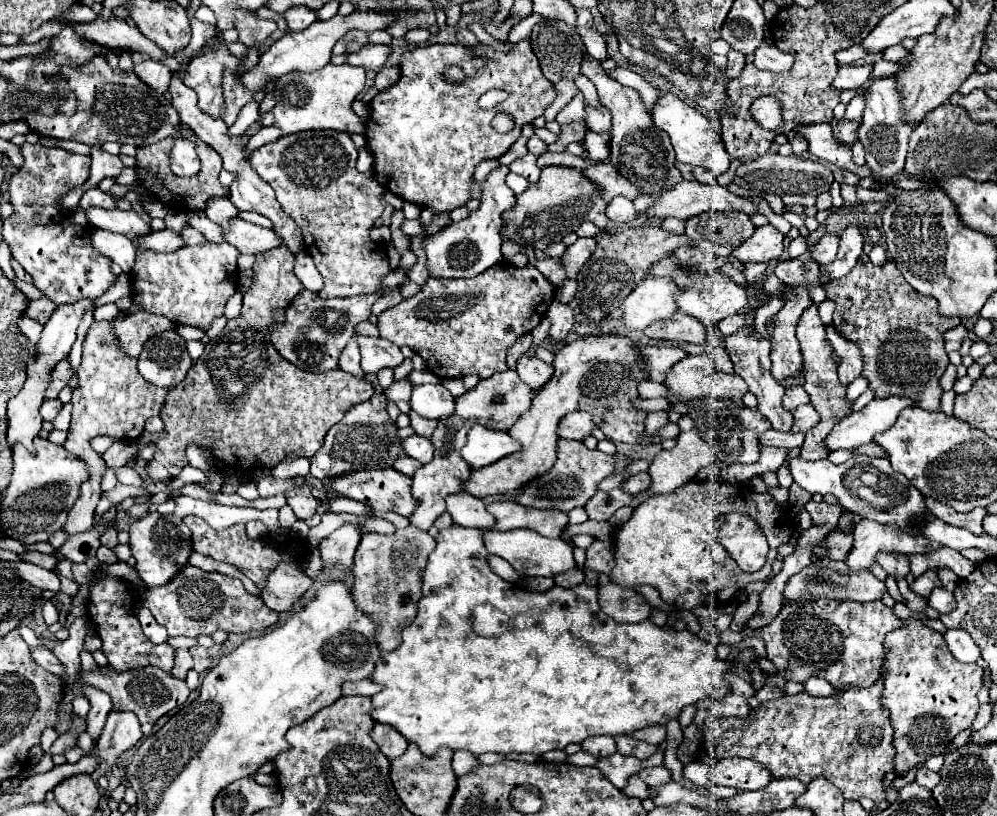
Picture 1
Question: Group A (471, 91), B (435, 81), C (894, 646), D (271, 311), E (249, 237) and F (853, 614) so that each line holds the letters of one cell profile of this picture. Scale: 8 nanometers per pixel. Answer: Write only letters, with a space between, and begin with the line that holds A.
A B
C
D
E
F

